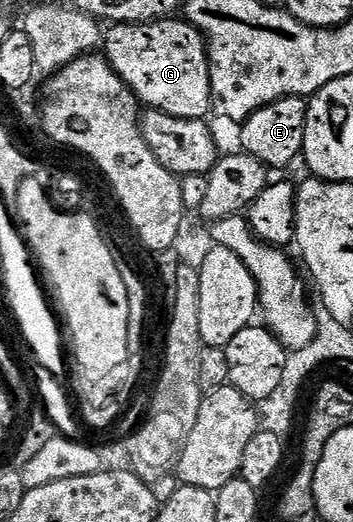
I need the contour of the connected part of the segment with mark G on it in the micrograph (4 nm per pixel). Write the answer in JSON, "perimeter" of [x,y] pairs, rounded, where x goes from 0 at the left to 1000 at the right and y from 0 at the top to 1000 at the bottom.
{"perimeter":[[[448,34],[382,46],[320,46],[312,56],[292,69],[292,105],[402,201],[422,199],[411,203],[496,226],[581,230],[595,220],[603,172],[592,86],[550,46],[521,34]]]}

